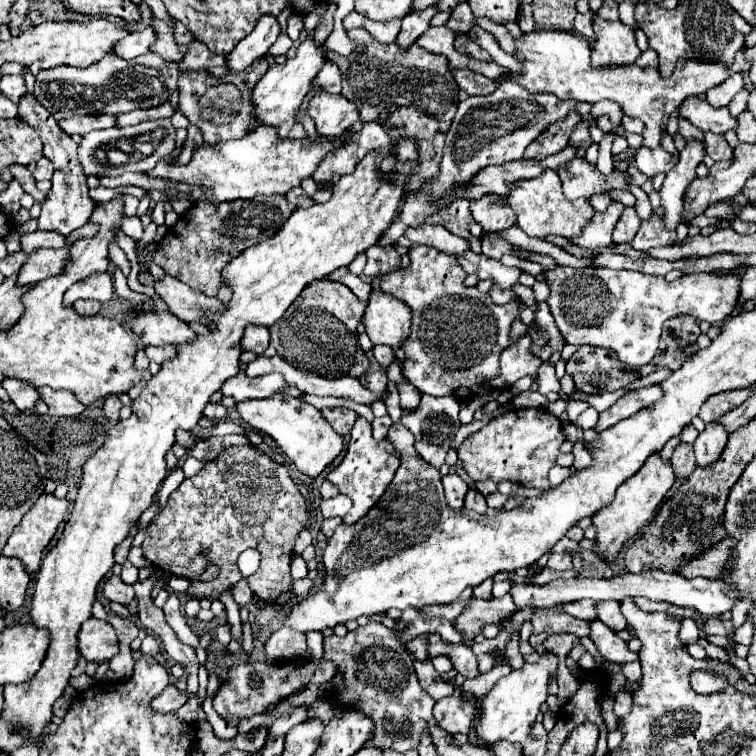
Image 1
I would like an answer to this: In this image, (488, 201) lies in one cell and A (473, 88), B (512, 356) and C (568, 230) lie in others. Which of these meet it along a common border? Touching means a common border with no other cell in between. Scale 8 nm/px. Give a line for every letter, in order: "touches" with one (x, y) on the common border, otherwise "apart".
A: apart
B: apart
C: touches (511, 209)

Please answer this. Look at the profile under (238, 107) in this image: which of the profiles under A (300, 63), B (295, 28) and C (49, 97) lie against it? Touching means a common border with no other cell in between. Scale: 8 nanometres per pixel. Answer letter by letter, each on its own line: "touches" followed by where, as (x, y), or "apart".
A: touches (253, 94)
B: apart
C: touches (188, 73)

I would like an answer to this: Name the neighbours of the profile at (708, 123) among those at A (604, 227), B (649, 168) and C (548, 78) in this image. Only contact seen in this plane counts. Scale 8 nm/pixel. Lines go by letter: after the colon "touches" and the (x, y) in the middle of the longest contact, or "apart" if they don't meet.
A: apart
B: apart
C: touches (687, 98)

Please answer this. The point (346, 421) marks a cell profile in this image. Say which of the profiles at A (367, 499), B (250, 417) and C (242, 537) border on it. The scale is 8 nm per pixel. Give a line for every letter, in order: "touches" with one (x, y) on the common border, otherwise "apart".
A: touches (353, 424)
B: touches (330, 424)
C: apart

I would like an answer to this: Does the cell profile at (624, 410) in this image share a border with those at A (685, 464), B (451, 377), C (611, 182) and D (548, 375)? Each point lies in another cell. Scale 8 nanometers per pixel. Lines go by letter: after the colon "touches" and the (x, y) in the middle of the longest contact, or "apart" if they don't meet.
A: apart
B: apart
C: apart
D: apart

